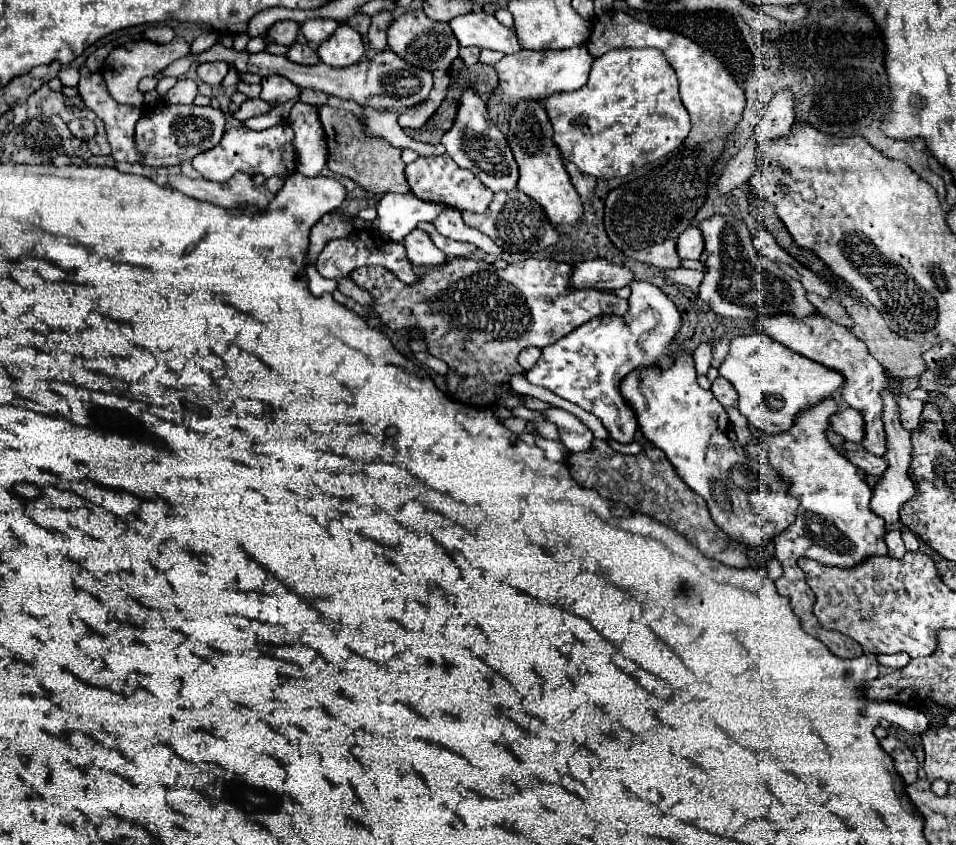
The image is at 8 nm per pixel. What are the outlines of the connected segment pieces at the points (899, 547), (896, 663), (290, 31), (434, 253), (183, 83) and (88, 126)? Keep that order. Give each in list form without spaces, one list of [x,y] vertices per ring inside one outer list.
[[[889,531],[889,533],[885,535],[885,543],[887,543],[887,549],[889,549],[889,557],[899,559],[899,557],[903,557],[903,555],[907,553],[899,531]]]
[[[893,653],[893,655],[877,655],[879,663],[885,667],[893,667],[893,669],[903,669],[909,663],[909,655],[907,653]]]
[[[277,21],[267,31],[265,39],[269,43],[279,43],[279,45],[287,45],[289,47],[297,39],[297,31],[299,31],[299,23],[295,23],[295,21]]]
[[[415,229],[411,231],[405,239],[403,239],[403,245],[407,249],[407,257],[411,263],[415,265],[423,265],[423,267],[429,267],[429,265],[441,265],[445,261],[445,253],[439,251],[431,239],[427,237],[427,233],[423,233],[421,229]]]
[[[179,79],[173,89],[165,95],[167,103],[193,103],[197,95],[197,83],[193,79]]]
[[[77,119],[77,121],[71,121],[71,123],[69,123],[69,129],[71,129],[71,133],[73,133],[75,137],[79,137],[79,139],[83,139],[83,141],[91,139],[91,137],[97,133],[95,123],[89,121],[89,119]]]

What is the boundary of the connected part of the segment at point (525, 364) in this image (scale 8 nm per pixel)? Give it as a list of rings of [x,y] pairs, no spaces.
[[[527,347],[527,349],[523,349],[523,351],[519,353],[519,365],[521,365],[525,371],[529,371],[529,369],[533,367],[533,363],[537,363],[539,355],[541,355],[541,349],[537,349],[537,347]]]

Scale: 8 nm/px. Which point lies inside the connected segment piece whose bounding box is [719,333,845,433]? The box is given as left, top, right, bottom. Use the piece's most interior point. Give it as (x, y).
(775, 385)

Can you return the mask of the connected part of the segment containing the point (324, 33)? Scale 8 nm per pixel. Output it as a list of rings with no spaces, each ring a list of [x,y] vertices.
[[[307,19],[301,25],[301,33],[305,35],[305,39],[317,47],[323,39],[327,39],[335,29],[339,27],[339,21],[335,19]]]

